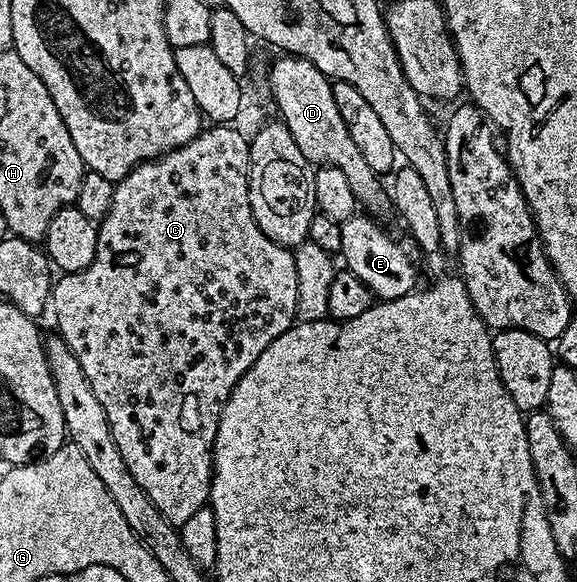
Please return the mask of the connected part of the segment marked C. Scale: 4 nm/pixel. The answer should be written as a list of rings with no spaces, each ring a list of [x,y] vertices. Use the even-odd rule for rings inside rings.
[[[233,125],[206,126],[187,145],[169,151],[147,163],[140,163],[133,172],[115,184],[115,197],[105,219],[100,220],[97,229],[97,252],[95,261],[82,271],[70,271],[60,276],[61,280],[51,287],[51,311],[57,318],[56,330],[71,353],[83,365],[103,413],[111,425],[115,445],[131,469],[131,477],[151,497],[155,509],[167,517],[174,527],[181,528],[194,513],[209,502],[209,490],[213,484],[213,446],[219,429],[219,417],[237,386],[237,382],[255,365],[259,353],[275,341],[297,319],[297,278],[295,257],[287,247],[280,247],[259,229],[249,204],[249,139],[241,136]]]

